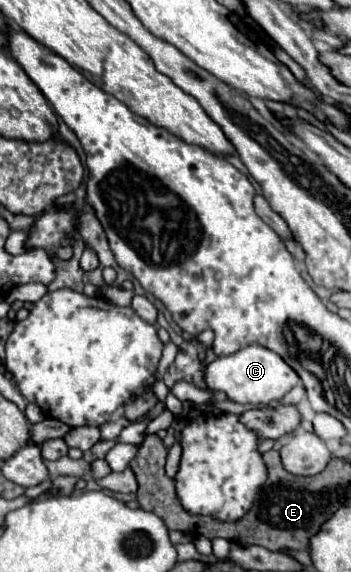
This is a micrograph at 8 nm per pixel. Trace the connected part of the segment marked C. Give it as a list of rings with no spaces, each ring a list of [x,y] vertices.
[[[251,345],[243,351],[237,351],[235,355],[215,359],[205,369],[205,381],[207,389],[223,391],[227,393],[227,399],[235,403],[271,403],[301,383],[293,367],[289,367],[275,351],[259,345]]]

